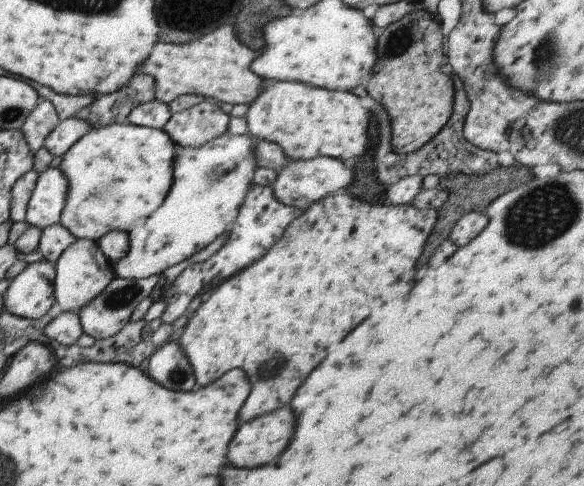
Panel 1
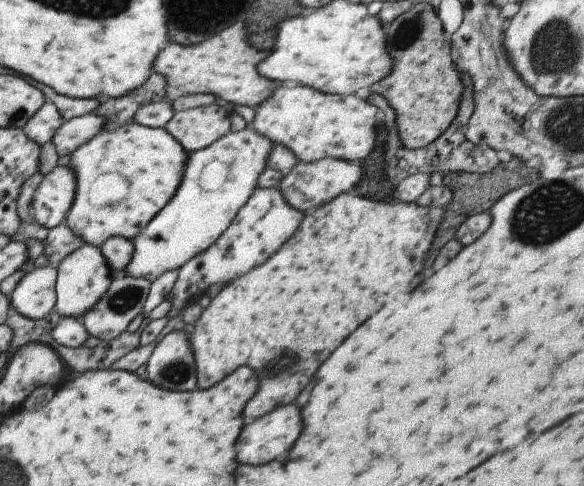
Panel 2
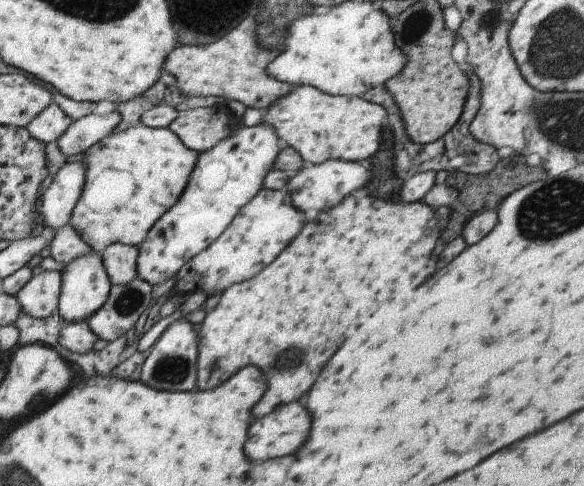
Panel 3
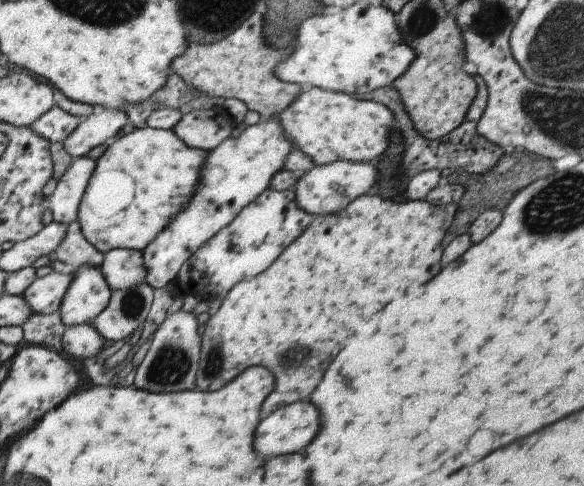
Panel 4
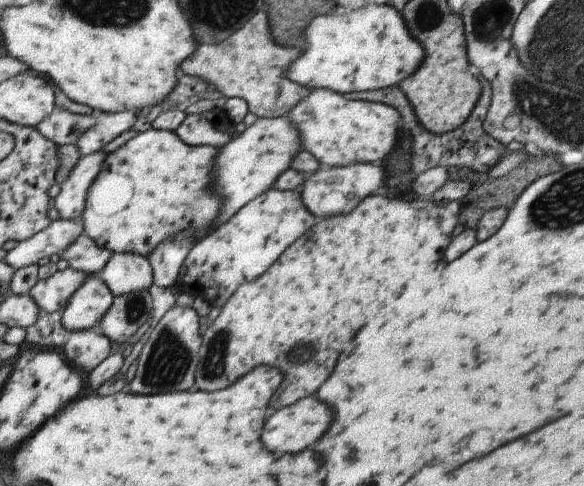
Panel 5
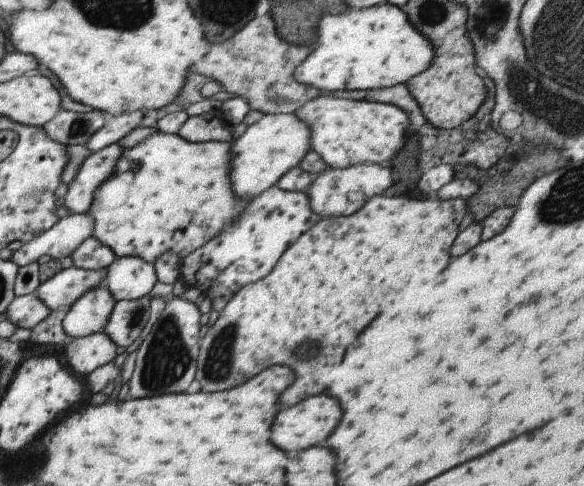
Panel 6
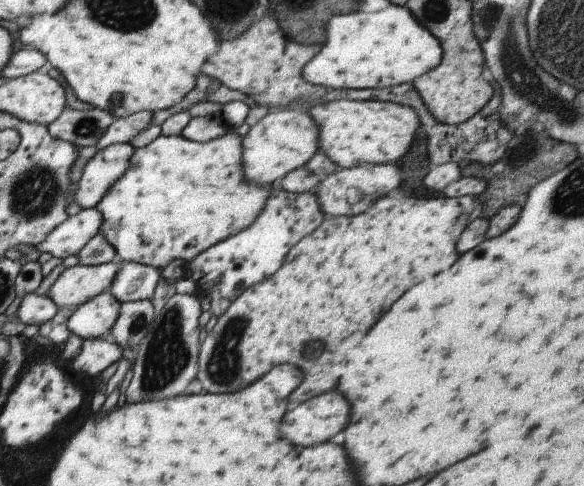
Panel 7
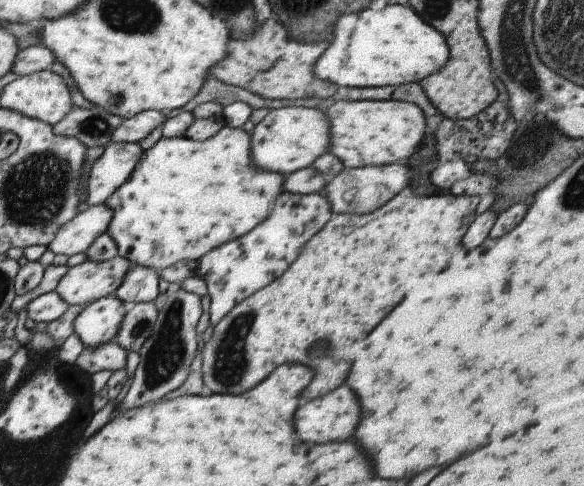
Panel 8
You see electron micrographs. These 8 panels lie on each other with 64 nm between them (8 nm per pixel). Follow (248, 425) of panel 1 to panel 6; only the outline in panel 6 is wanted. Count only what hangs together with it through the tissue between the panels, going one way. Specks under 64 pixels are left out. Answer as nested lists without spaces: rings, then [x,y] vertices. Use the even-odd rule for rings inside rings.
[[[319,394],[319,396],[309,396],[307,400],[291,406],[291,408],[281,408],[273,426],[271,426],[271,442],[281,448],[283,452],[289,450],[301,450],[301,448],[309,448],[319,444],[325,436],[329,436],[333,432],[333,428],[337,426],[341,418],[341,408],[339,402],[329,396],[329,394]]]

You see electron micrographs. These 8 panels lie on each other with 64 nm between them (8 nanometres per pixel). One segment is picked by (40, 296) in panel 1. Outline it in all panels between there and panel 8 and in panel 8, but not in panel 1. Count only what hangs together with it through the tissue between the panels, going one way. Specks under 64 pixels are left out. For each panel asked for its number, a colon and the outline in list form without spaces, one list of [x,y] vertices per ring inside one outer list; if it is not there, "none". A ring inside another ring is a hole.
2: [[[47,264],[43,268],[33,268],[31,272],[25,272],[9,294],[11,310],[29,320],[41,320],[43,316],[51,314],[57,302],[55,280],[57,268],[51,268]]]
3: [[[41,272],[15,294],[21,314],[29,318],[47,318],[57,310],[61,272]]]
4: [[[51,272],[43,278],[37,278],[23,292],[25,302],[31,306],[33,314],[53,314],[61,308],[61,300],[67,294],[69,284],[73,282],[73,274]]]
5: [[[71,268],[63,272],[55,270],[55,274],[51,274],[47,280],[37,282],[29,290],[29,296],[35,300],[41,312],[51,314],[51,312],[63,310],[71,300],[71,296],[75,294],[75,290],[79,290],[87,278],[89,276],[85,272],[77,272]]]
6: [[[67,268],[59,270],[47,282],[39,284],[35,294],[43,304],[51,308],[51,312],[59,308],[71,308],[87,292],[101,288],[105,278],[107,278],[107,268],[101,270]]]
7: [[[113,260],[99,266],[73,266],[63,270],[45,296],[51,296],[61,308],[79,308],[87,300],[107,292],[119,272],[121,262]]]
8: [[[115,256],[107,262],[83,262],[67,270],[55,292],[69,306],[89,306],[117,292],[129,268],[131,262],[123,256]]]

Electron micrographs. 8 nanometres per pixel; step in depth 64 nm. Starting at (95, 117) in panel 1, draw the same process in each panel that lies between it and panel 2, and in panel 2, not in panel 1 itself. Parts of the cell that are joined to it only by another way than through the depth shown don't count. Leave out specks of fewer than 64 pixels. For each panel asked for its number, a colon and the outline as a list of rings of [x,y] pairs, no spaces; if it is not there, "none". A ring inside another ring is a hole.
2: [[[149,74],[141,86],[137,86],[135,90],[123,96],[103,100],[97,106],[97,110],[93,110],[91,114],[103,116],[105,118],[103,128],[113,130],[123,124],[133,124],[135,110],[147,104],[157,104],[157,102],[165,102],[165,78],[161,74]]]

